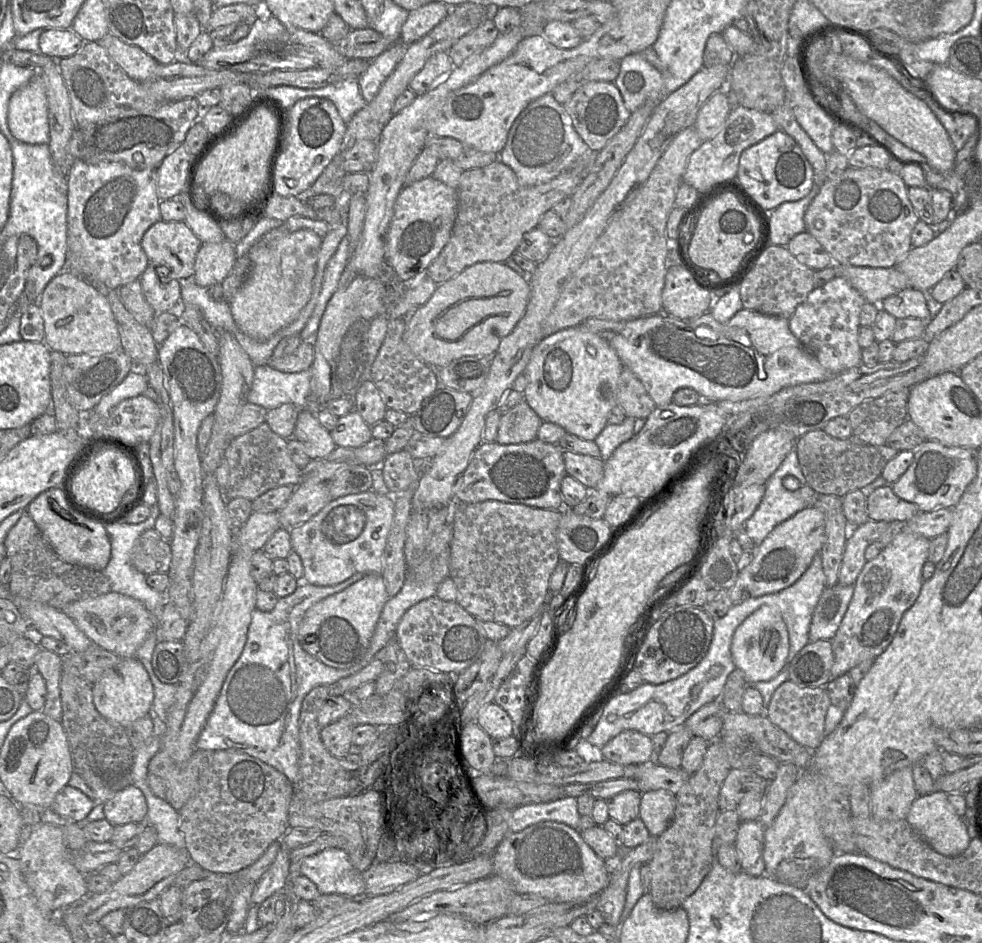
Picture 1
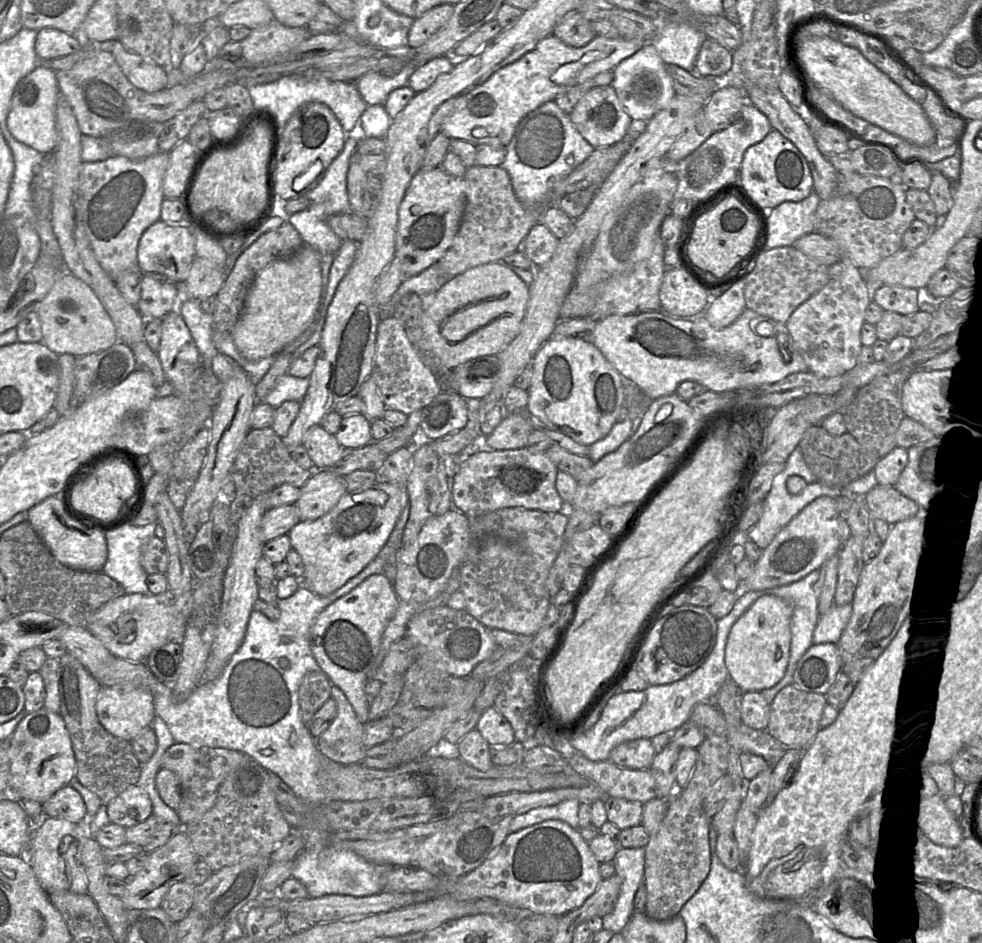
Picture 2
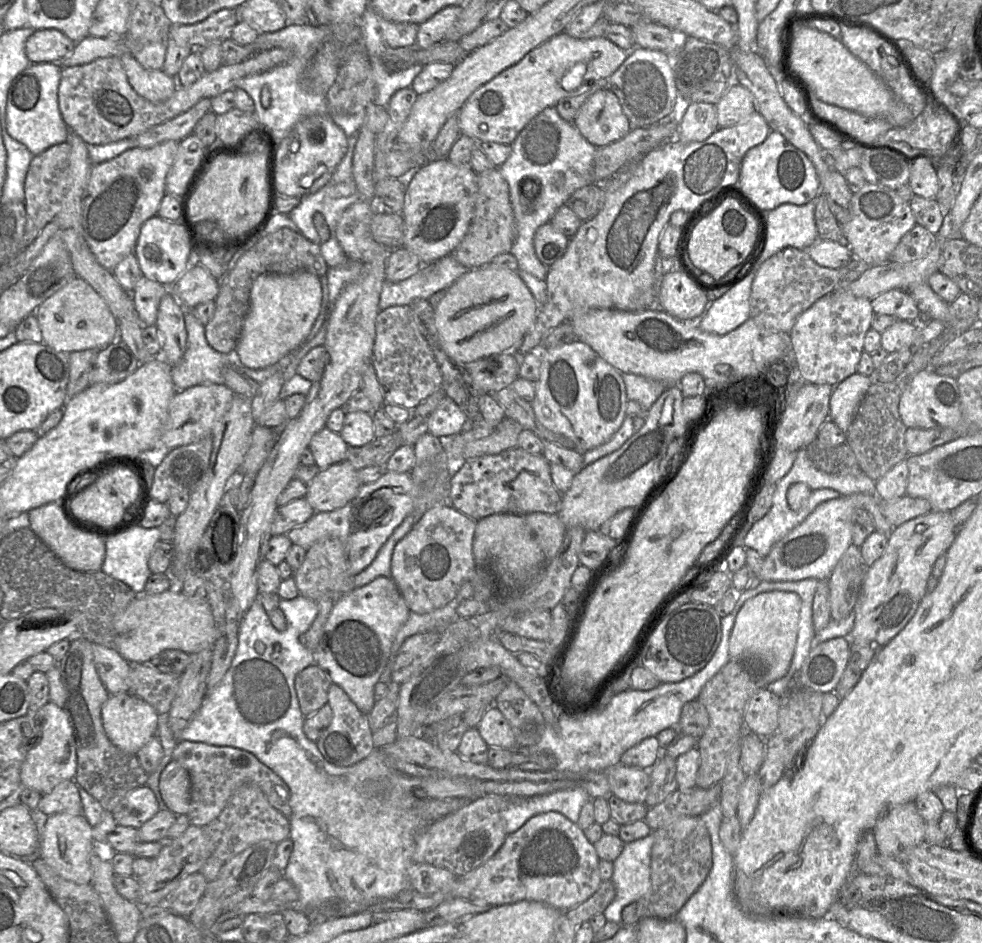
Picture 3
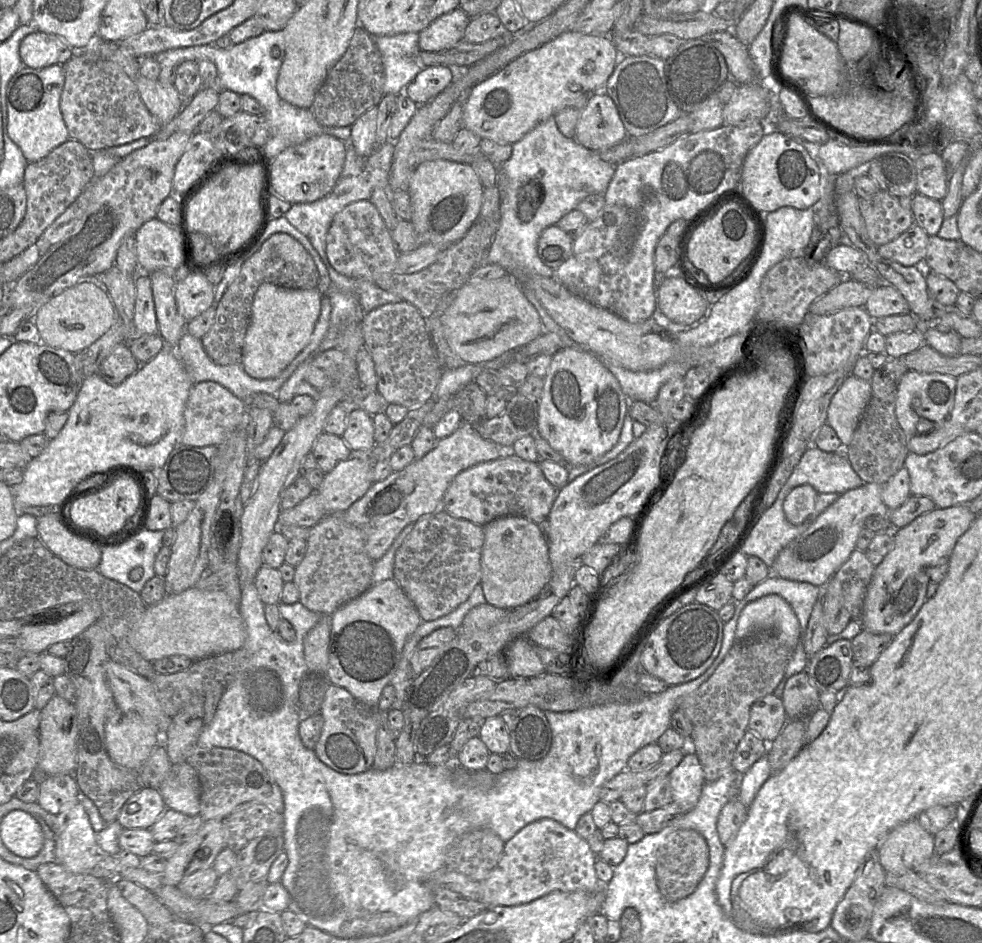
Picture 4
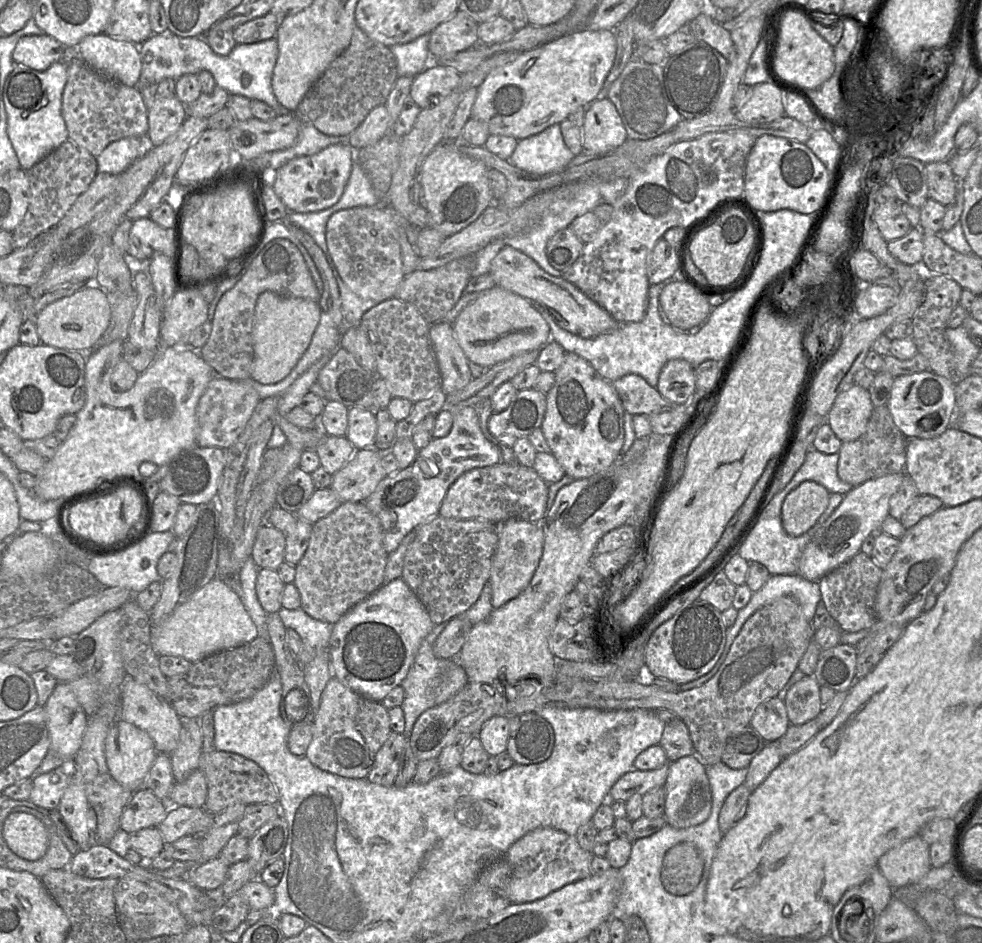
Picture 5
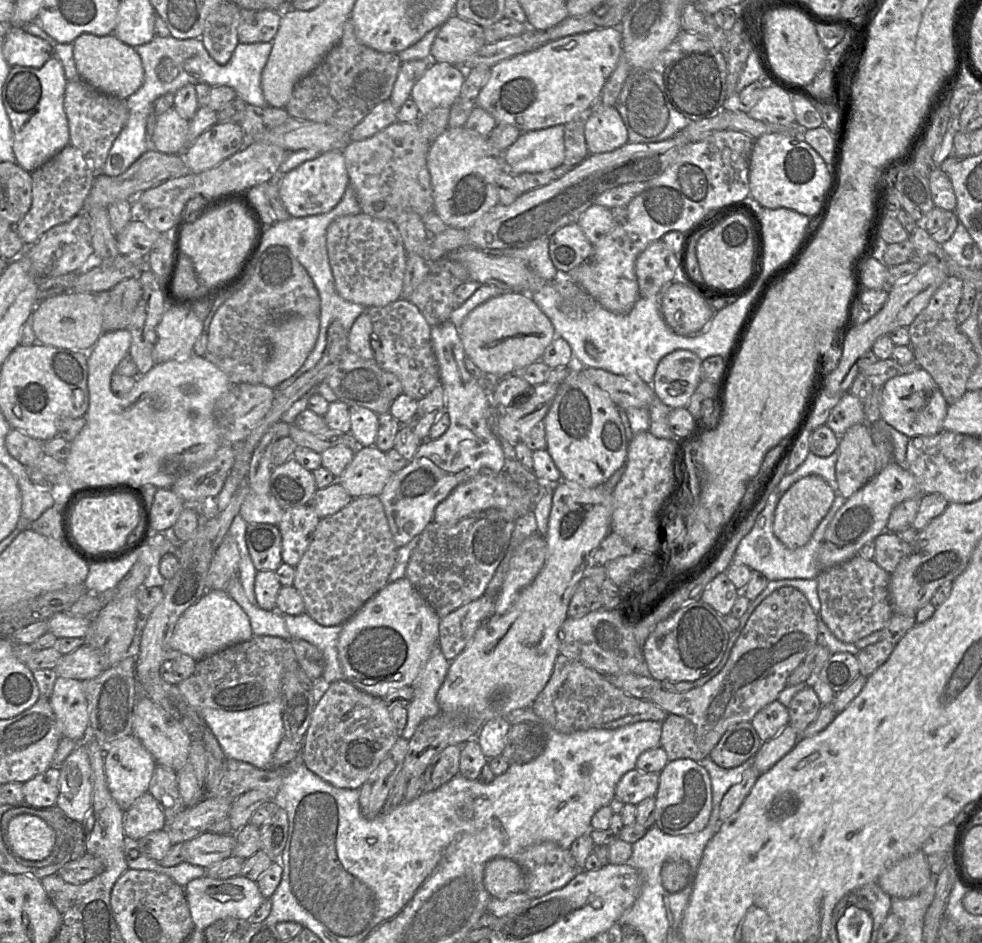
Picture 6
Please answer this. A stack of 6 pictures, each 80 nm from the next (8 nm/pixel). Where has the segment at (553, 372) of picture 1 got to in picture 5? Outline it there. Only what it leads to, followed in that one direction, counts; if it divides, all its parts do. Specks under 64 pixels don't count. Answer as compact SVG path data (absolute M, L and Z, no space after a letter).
M567 353L555 371L555 383L546 394L547 408L541 429L551 453L574 480L588 478L611 467L621 454L624 444L624 407L611 382L601 377L584 358Z

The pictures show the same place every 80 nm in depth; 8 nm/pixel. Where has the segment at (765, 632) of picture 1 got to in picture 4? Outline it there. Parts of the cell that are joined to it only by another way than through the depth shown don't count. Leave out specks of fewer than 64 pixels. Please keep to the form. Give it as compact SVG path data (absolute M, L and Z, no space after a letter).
M777 594L762 596L744 607L737 622L736 642L754 641L759 636L757 631L774 633L790 652L801 640L801 628L795 612Z

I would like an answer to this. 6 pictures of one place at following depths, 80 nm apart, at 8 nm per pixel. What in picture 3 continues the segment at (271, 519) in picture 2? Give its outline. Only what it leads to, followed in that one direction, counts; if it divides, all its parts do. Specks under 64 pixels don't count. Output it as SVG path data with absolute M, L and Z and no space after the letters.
M305 498L294 500L276 509L271 526L271 534L286 535L292 528L307 522L315 511Z

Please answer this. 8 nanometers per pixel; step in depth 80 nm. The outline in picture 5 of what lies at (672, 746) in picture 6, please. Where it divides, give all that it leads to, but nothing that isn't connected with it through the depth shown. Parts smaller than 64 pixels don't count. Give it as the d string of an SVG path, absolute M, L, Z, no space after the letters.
M681 718L665 724L659 745L664 749L668 762L697 754L689 730Z

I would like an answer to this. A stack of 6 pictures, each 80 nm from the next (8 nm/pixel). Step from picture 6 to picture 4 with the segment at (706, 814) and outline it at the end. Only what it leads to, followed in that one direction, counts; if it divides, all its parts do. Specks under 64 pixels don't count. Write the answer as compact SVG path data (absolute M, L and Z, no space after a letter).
M695 752L686 753L669 773L672 801L684 812L697 805L705 784L703 768Z

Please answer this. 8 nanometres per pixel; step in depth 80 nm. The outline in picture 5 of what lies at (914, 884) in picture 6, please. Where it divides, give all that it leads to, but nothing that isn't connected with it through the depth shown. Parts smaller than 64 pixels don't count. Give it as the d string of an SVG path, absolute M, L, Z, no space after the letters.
M918 834L890 849L878 860L878 868L893 889L917 883L931 869L930 845Z

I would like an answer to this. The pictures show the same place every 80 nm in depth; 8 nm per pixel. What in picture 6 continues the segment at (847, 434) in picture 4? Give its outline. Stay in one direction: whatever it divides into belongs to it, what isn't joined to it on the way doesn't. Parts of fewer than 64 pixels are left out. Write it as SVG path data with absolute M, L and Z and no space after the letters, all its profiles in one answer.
M847 392L832 409L826 424L840 437L851 426L865 422L863 403L856 396Z

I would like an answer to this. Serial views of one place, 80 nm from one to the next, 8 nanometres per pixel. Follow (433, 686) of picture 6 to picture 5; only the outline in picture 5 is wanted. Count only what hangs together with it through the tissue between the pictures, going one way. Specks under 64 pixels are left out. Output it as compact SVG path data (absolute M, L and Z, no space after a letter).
M447 622L434 625L432 631L423 640L415 660L402 681L404 700L401 709L404 713L405 728L403 736L410 738L414 723L426 710L436 706L432 699L432 680L439 674L442 659L435 656L433 644Z

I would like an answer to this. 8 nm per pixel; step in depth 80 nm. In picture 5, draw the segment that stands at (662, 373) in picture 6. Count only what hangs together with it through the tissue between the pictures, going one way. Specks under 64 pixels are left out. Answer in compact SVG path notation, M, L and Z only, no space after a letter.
M684 359L668 361L660 372L656 389L672 403L688 404L696 392L695 368Z

